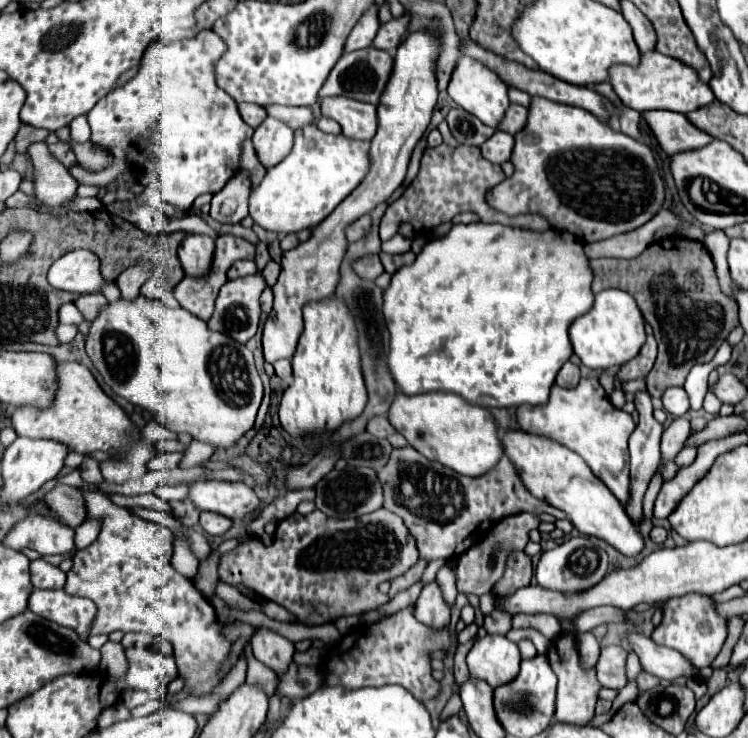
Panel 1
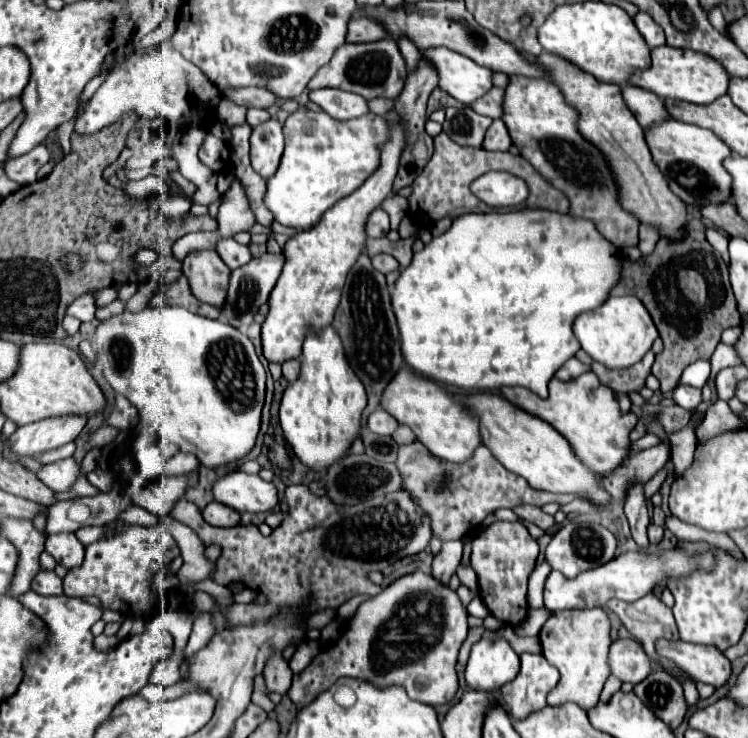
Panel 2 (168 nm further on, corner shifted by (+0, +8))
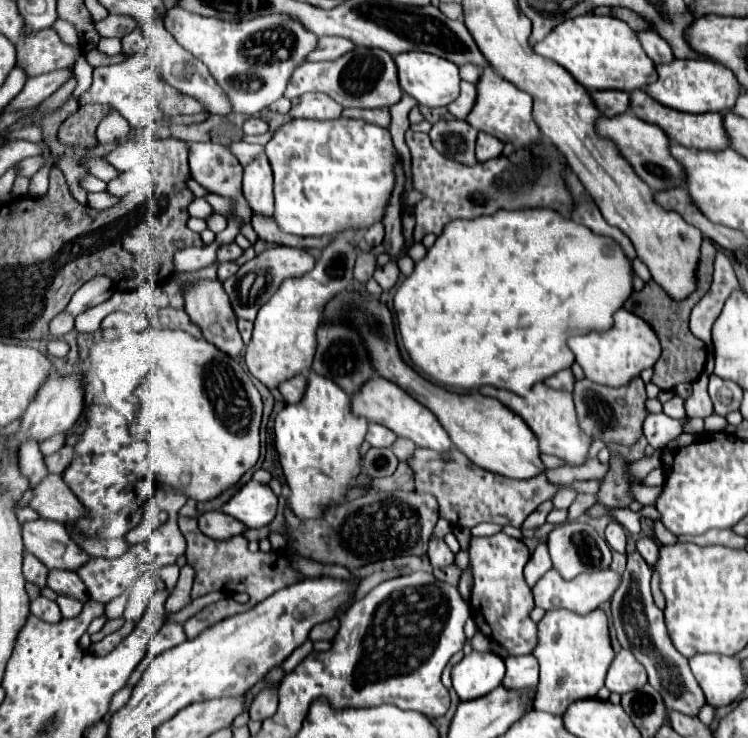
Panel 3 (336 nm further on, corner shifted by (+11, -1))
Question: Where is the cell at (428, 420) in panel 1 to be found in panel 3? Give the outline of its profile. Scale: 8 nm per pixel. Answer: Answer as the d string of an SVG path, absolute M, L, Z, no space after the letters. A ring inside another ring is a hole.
M372 377L356 397L352 397L352 411L354 415L366 417L372 423L382 423L384 427L392 429L398 437L410 439L416 443L416 447L432 449L436 453L448 453L454 443L450 441L448 433L440 425L440 421L434 417L432 411L428 411L422 403L418 403L414 397L410 397L404 389L400 389L396 383L384 379L384 377Z

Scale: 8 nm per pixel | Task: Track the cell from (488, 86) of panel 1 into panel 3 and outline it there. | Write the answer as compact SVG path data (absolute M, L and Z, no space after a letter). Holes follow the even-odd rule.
M412 51L412 53L400 53L394 57L398 73L400 73L400 87L412 95L420 105L426 107L446 107L452 101L456 101L456 97L460 95L460 69L450 63L448 59L442 57L434 57L430 53L420 53L420 51Z

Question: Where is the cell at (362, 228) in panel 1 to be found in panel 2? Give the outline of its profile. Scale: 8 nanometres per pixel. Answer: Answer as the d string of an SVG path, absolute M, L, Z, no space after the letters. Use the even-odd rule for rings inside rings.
M377 208L375 212L371 212L365 230L367 230L369 238L387 236L387 232L389 232L389 214L383 208Z

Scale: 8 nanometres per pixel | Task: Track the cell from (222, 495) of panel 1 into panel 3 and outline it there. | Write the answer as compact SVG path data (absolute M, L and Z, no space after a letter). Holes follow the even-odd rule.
M248 481L228 503L224 503L222 511L242 521L246 527L260 529L274 519L276 507L278 507L278 497L272 493L268 485Z

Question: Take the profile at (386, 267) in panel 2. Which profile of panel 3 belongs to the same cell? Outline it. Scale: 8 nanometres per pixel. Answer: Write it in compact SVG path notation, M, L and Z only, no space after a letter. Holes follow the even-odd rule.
M390 261L390 263L386 263L384 267L380 267L380 269L374 271L374 279L378 281L378 285L380 285L384 291L388 291L390 287L394 287L394 283L398 281L398 275L400 275L400 271L398 271L398 267L396 267L394 261Z

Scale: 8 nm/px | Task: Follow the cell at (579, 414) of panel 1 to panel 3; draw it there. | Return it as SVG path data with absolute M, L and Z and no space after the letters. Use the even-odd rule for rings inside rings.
M538 383L526 397L520 397L516 393L510 393L506 389L496 389L496 387L490 387L490 385L482 387L480 393L488 395L488 397L496 397L510 411L514 411L516 415L520 415L526 421L526 425L536 433L542 453L554 455L554 457L566 461L572 467L580 467L580 465L584 465L588 461L588 449L592 445L592 437L588 437L580 429L580 425L578 425L578 417L576 417L572 393L550 389L544 383Z

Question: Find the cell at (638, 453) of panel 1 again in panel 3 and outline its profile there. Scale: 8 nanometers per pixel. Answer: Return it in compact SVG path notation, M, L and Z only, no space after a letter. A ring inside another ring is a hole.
M638 551L628 553L628 565L626 565L626 571L622 573L622 585L616 591L616 595L612 597L614 629L616 629L620 645L624 649L632 651L634 657L644 665L644 669L648 673L648 683L662 695L666 707L686 713L686 715L696 715L698 709L706 703L706 699L688 667L688 659L684 659L674 649L672 641L668 637L668 631L664 625L664 615L652 601L650 577L652 577L652 569L640 557L640 553Z

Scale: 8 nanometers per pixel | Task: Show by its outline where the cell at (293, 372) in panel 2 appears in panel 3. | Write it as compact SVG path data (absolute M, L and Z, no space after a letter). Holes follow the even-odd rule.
M300 373L296 377L290 377L288 381L282 381L278 385L278 391L282 393L282 397L288 401L288 403L298 403L302 393L306 389L306 377Z

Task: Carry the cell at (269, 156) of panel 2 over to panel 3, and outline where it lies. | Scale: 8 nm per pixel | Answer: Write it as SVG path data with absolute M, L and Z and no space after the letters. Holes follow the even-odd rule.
M266 153L256 155L244 167L244 181L242 181L244 197L248 199L254 213L272 215L274 211L274 195L272 195L272 169Z

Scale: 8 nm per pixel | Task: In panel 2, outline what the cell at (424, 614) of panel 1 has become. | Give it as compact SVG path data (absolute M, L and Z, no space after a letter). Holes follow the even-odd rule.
M449 540L443 542L441 552L433 558L433 576L437 580L443 580L443 584L449 582L449 576L455 572L463 556L463 542L461 540Z

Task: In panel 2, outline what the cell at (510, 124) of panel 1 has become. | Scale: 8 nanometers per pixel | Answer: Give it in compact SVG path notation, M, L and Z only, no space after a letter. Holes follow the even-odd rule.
M491 88L481 98L471 102L471 108L477 114L489 116L489 118L501 118L501 102L503 102L503 88Z

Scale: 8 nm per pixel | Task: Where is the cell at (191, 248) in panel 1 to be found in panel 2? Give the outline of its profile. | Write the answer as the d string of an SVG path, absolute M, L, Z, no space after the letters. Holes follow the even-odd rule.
M191 252L191 256L183 260L183 274L189 280L191 294L197 300L213 304L219 310L223 308L231 270L225 266L217 252Z

